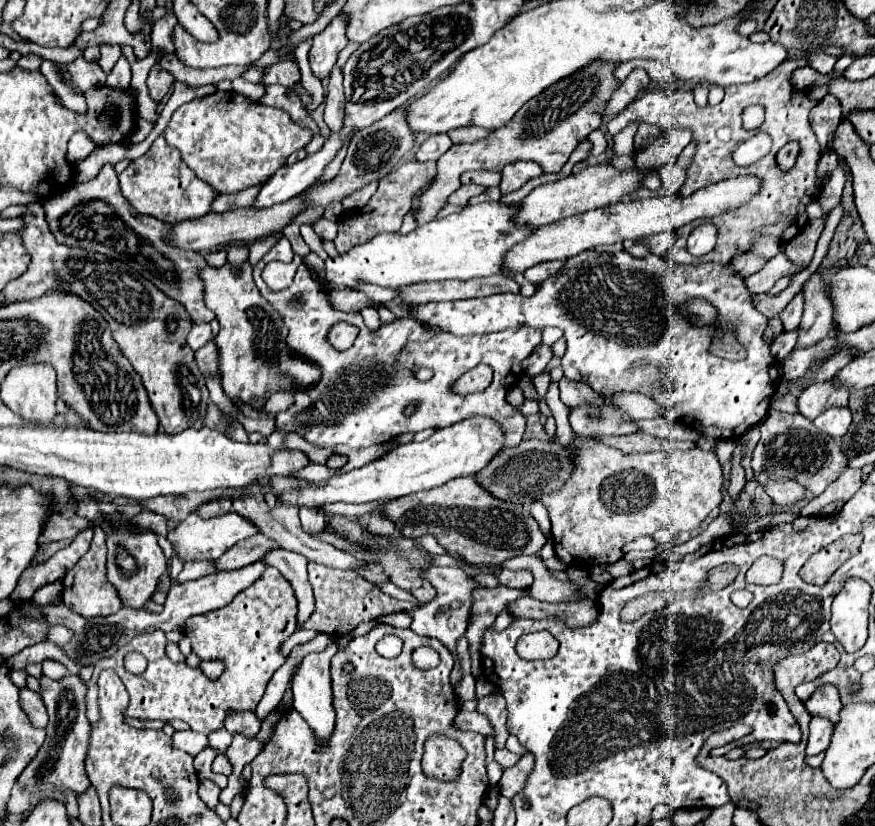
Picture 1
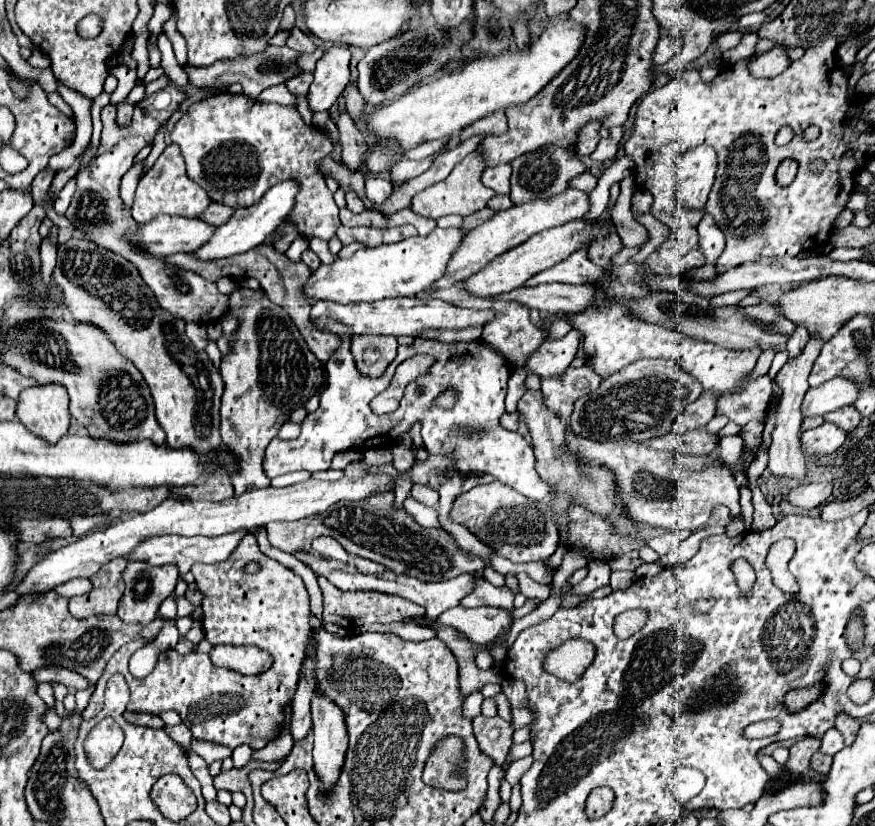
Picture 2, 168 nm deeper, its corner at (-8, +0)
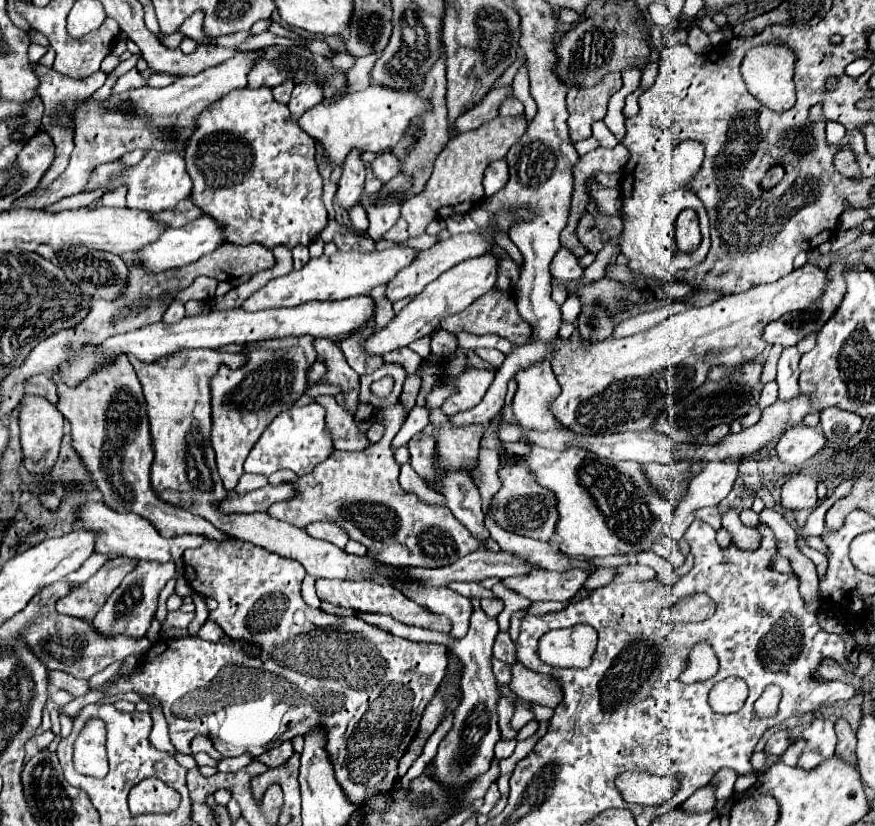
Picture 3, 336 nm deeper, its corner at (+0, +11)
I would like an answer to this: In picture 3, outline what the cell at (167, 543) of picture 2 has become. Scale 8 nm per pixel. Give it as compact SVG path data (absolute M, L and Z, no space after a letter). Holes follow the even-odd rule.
M96 500L86 502L80 508L78 518L84 528L96 528L96 532L100 532L100 540L96 540L96 552L118 554L118 556L126 556L126 558L134 558L134 560L154 560L154 562L178 560L184 550L200 548L200 544L208 540L202 534L182 534L182 536L166 538L156 530L156 526L150 520L146 520L134 512L126 512L126 514L116 512L116 510L108 508L104 502L96 502Z

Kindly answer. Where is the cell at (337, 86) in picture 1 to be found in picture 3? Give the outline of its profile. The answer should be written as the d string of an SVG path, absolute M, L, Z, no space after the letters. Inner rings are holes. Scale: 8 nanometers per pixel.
M352 148L346 154L346 160L342 164L342 176L338 182L338 192L336 192L336 202L344 208L350 210L354 204L358 204L358 198L364 190L364 162L362 162L362 152Z

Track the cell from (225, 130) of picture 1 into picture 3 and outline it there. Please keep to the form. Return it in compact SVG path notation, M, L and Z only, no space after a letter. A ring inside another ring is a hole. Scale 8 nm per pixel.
M234 88L198 114L196 128L184 144L186 172L194 182L190 196L204 214L220 220L224 236L232 244L258 242L266 248L274 248L276 244L290 248L296 244L308 246L328 222L322 202L324 180L316 170L314 140L288 116L288 106L274 100L272 90L274 88Z

